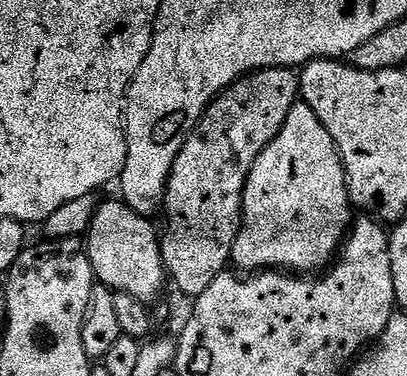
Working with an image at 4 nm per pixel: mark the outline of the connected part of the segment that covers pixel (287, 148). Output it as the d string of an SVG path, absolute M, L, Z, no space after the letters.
M298 101L287 113L283 129L259 153L255 165L245 182L241 198L241 227L233 242L234 268L245 273L280 269L286 273L321 273L338 258L345 236L351 226L349 186L345 180L345 166L337 152L331 133L315 117L304 101Z

